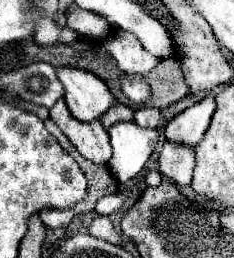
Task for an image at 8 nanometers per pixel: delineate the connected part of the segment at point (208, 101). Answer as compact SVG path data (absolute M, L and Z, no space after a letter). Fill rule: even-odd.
M212 96L202 98L198 104L186 108L178 116L174 116L166 128L164 136L168 142L176 142L182 146L196 148L200 144L200 138L204 136L206 128L210 126L210 118L216 110L216 102Z

